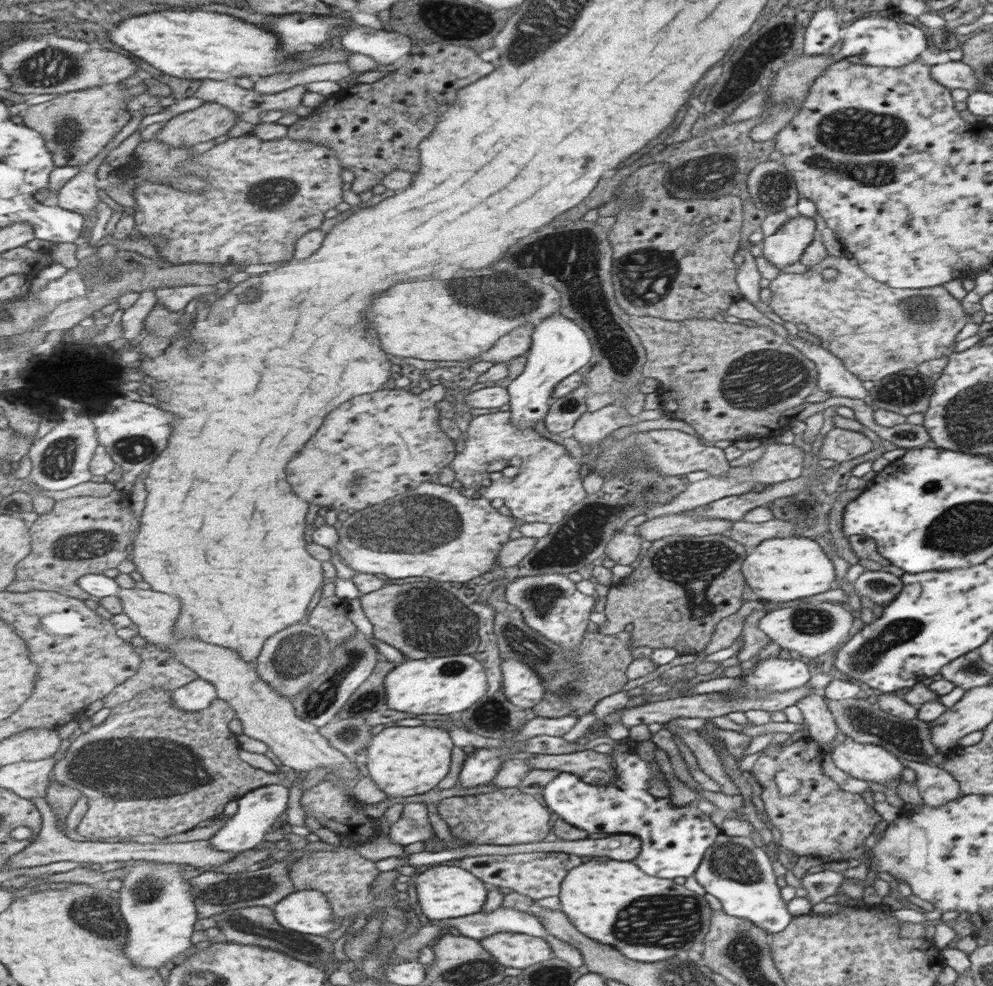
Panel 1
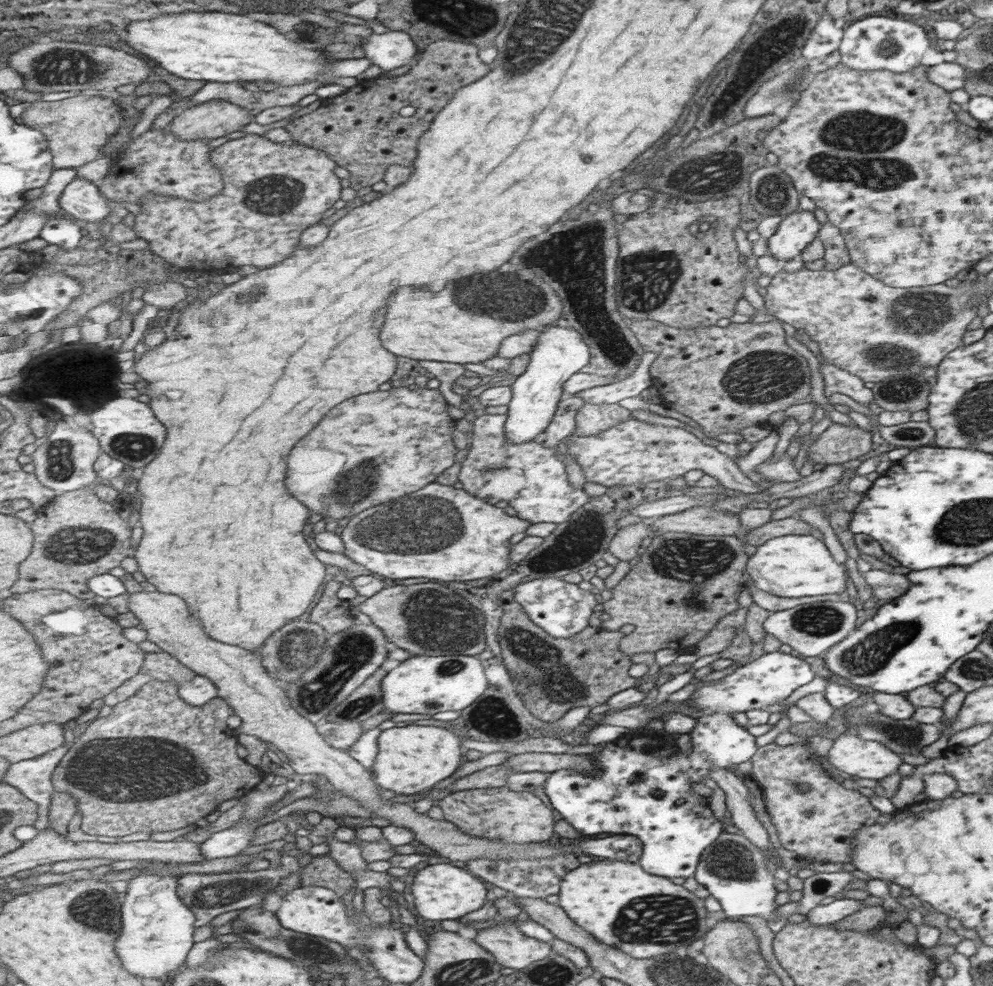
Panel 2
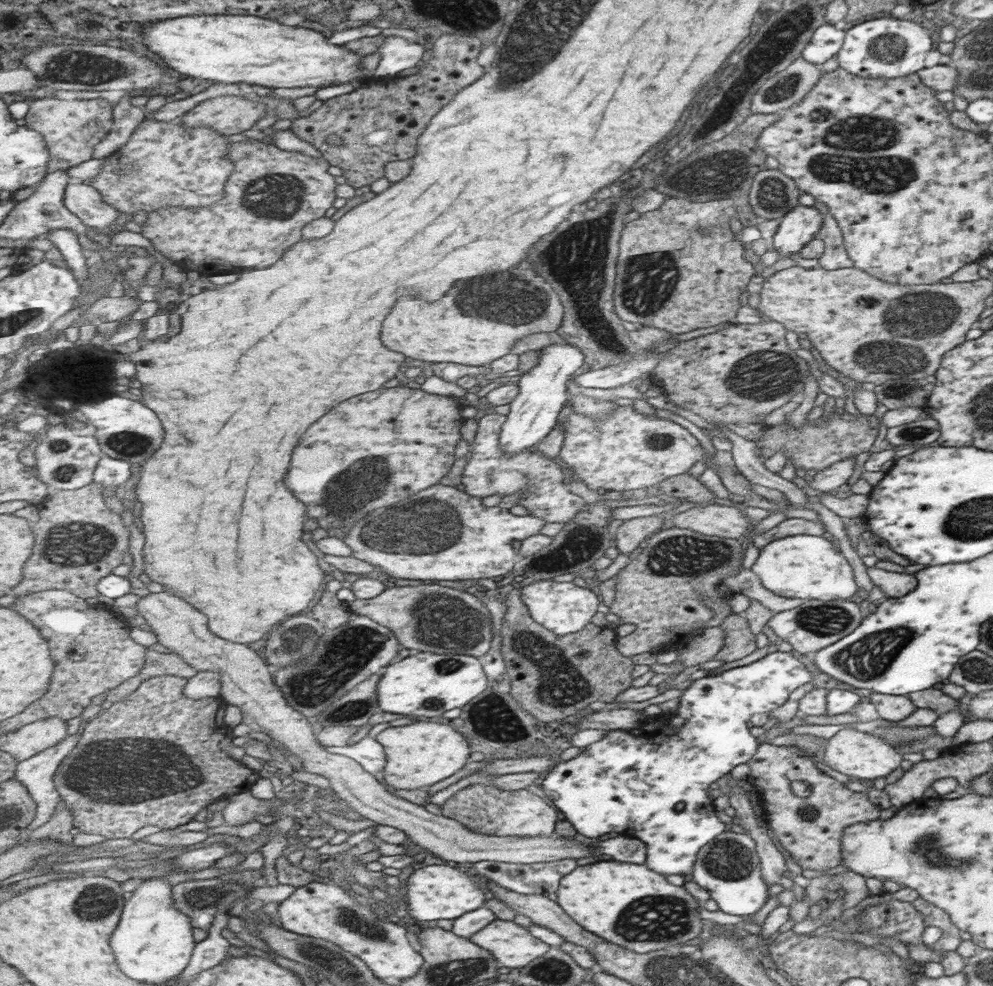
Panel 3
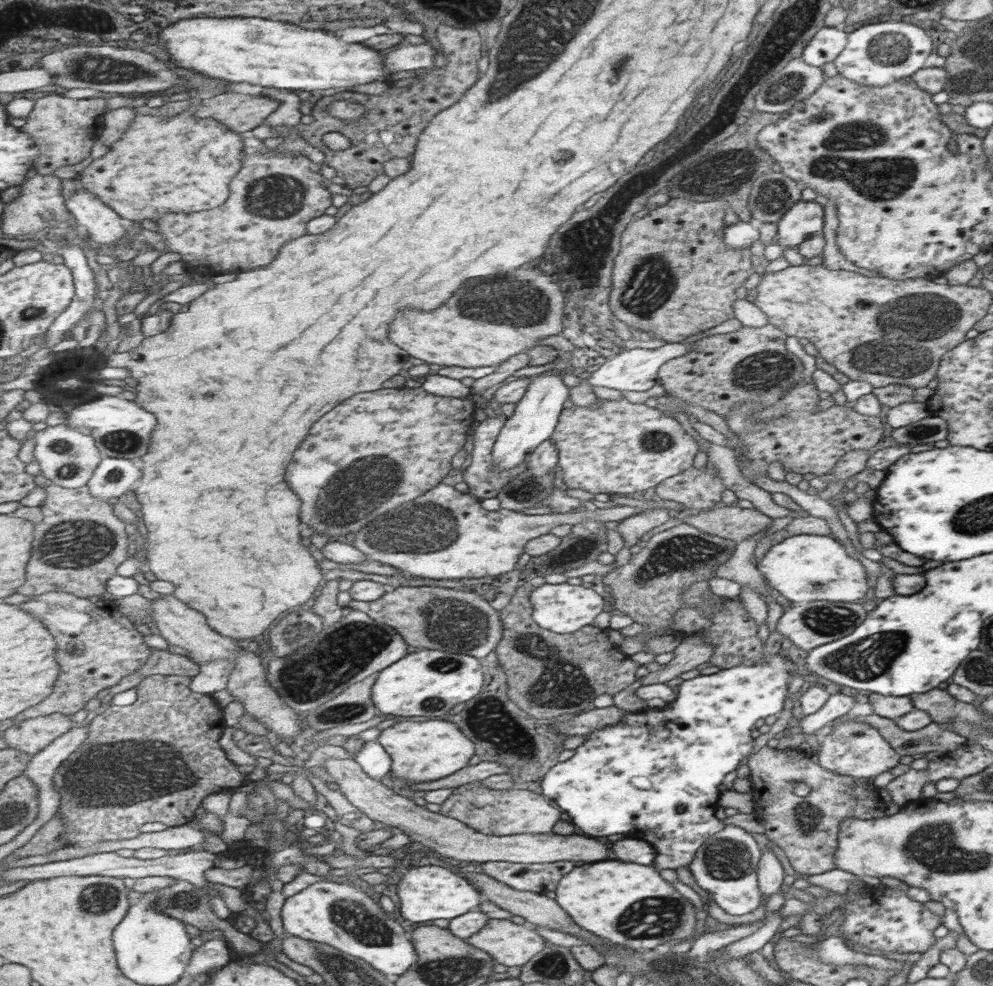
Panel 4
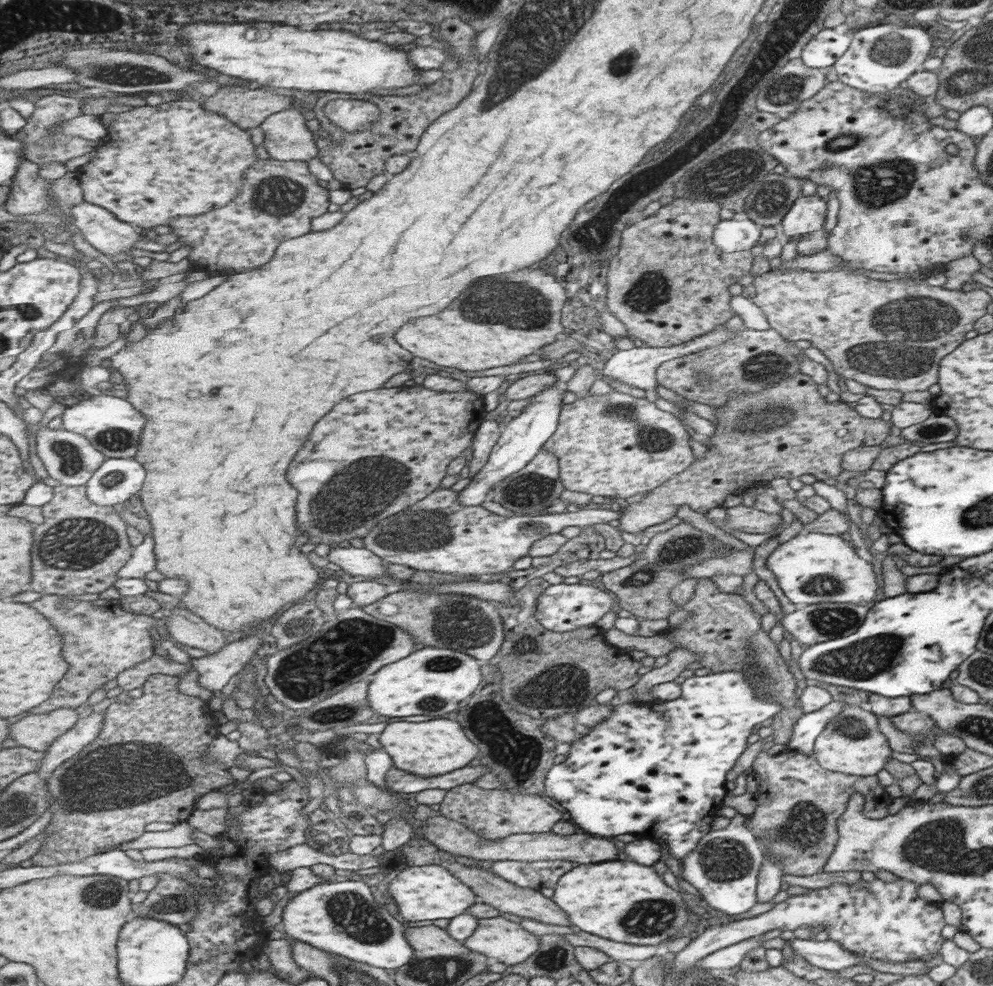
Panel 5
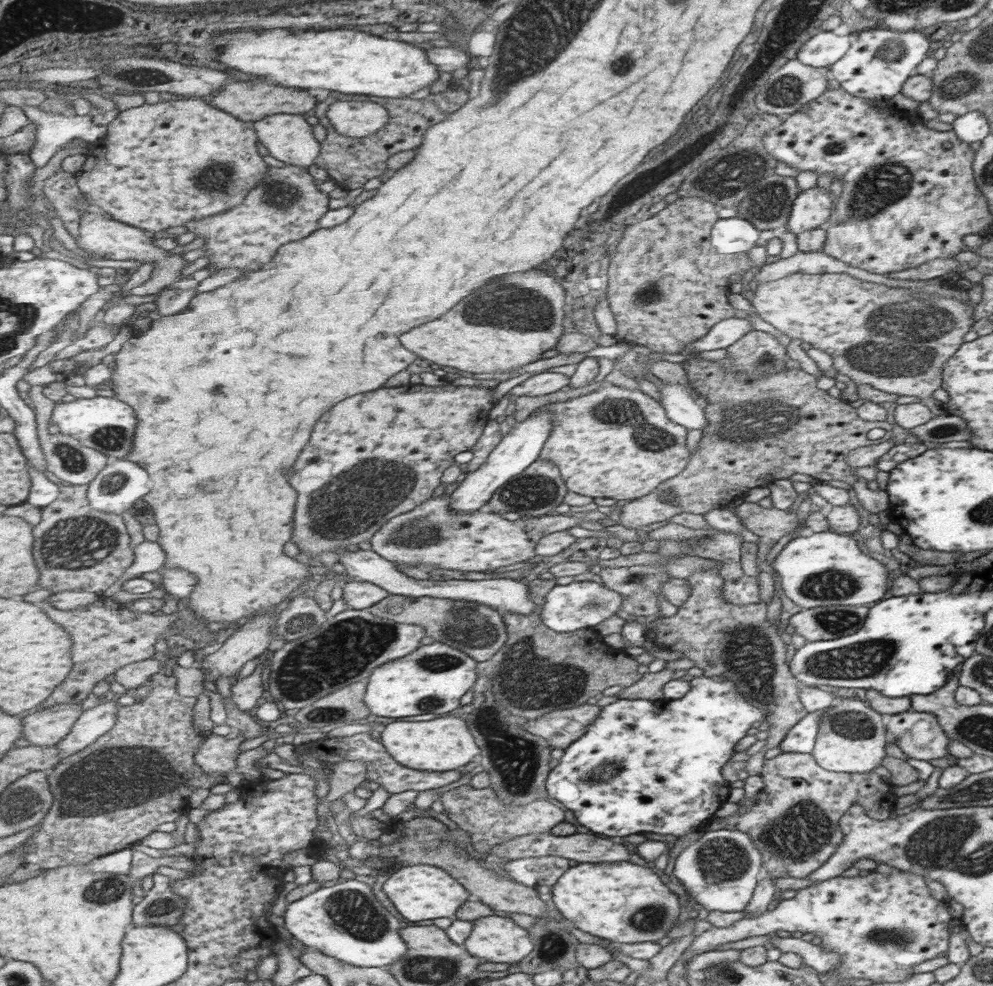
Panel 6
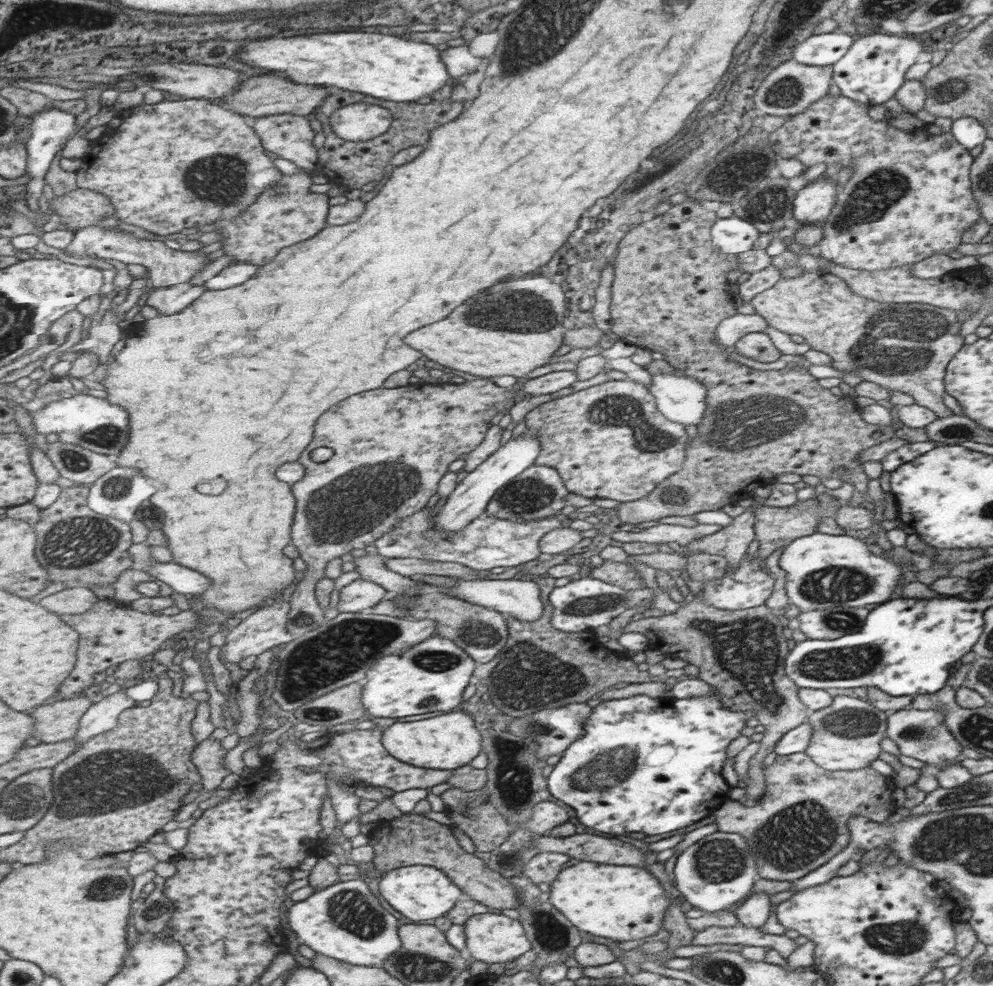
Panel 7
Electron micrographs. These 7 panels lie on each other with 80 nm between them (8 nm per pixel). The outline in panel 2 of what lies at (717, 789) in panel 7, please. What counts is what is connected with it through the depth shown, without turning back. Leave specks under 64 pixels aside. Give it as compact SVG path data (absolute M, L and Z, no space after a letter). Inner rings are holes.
M779 651L764 653L757 659L735 668L731 674L723 676L717 682L707 682L699 686L686 699L690 702L690 709L686 715L695 718L695 725L687 733L691 743L689 753L679 751L670 737L670 741L667 742L658 732L652 732L646 727L632 729L616 740L603 743L601 751L590 754L595 757L596 764L599 764L600 773L586 775L575 769L553 772L547 780L547 800L552 810L559 812L561 819L568 821L583 836L595 836L601 832L636 836L643 844L639 864L641 868L645 868L645 872L653 872L655 876L665 878L691 877L701 854L723 834L725 828L725 825L713 817L708 805L701 804L702 796L691 790L691 784L701 782L701 778L710 776L710 768L713 766L723 769L735 767L739 762L749 760L755 752L755 738L749 736L742 726L737 726L733 722L733 714L745 713L747 710L769 709L770 705L785 700L793 690L807 684L814 676L807 660L803 658ZM655 790L659 790L660 794L654 796ZM679 798L683 798L683 804L677 806L675 802Z

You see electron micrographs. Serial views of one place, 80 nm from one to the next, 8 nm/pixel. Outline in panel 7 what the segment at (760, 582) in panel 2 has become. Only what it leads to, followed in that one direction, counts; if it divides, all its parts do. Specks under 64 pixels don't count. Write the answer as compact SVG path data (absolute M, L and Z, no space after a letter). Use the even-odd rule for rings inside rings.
M814 533L801 536L787 545L778 560L778 566L785 571L786 581L784 584L788 603L796 606L800 612L813 612L821 608L829 608L829 604L839 606L867 606L867 604L881 604L891 598L899 578L901 578L901 567L893 564L881 556L873 556L864 541L853 533L842 536L829 536L829 534Z

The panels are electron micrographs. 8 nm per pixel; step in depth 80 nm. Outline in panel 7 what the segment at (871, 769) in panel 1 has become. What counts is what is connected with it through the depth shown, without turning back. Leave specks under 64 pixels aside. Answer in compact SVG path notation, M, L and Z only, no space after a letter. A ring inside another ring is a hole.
M866 688L867 694L863 698L851 696L833 696L833 702L825 708L809 711L805 722L810 726L811 734L808 746L804 753L811 757L812 761L828 771L852 771L869 767L869 763L877 758L879 754L879 741L886 734L885 710L901 710L912 702L912 695L889 696L877 688Z

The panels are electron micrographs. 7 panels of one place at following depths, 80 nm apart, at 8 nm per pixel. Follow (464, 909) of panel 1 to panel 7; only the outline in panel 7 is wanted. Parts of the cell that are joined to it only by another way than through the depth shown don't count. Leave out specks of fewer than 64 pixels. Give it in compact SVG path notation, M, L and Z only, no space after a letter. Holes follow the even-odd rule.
M425 865L404 866L384 873L380 881L380 895L403 917L417 923L445 916L459 900L467 897L442 870Z

